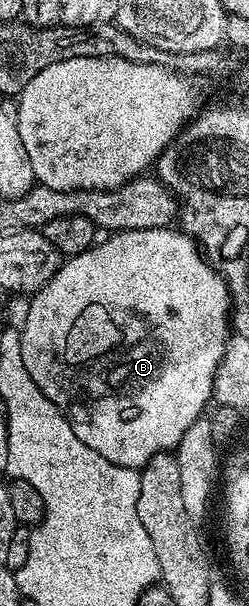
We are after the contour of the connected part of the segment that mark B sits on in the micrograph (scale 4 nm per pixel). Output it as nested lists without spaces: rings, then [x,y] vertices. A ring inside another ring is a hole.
[[[179,228],[121,229],[105,237],[108,237],[105,241],[104,238],[97,240],[86,251],[67,258],[61,264],[60,270],[29,300],[31,303],[20,329],[23,363],[35,384],[38,381],[76,381],[76,393],[84,389],[84,397],[92,397],[92,417],[88,417],[88,425],[76,425],[73,429],[74,435],[78,435],[78,439],[82,439],[86,447],[98,451],[102,459],[110,459],[110,463],[139,471],[154,455],[175,450],[182,435],[190,431],[190,423],[205,416],[213,400],[214,375],[218,371],[218,363],[222,359],[224,348],[228,346],[230,336],[228,284],[209,265],[200,246]]]

